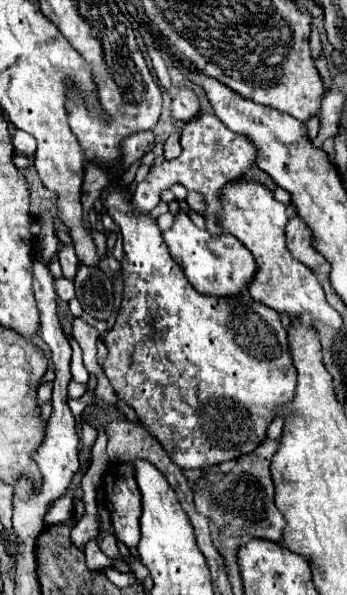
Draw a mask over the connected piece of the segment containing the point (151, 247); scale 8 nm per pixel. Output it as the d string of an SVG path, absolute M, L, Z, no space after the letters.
M113 180L113 184L101 190L99 200L121 228L125 250L121 260L125 280L123 302L115 326L105 334L109 354L103 362L103 372L117 396L135 408L145 430L161 442L169 458L183 470L211 468L253 452L259 442L265 440L275 410L293 400L297 386L297 370L289 354L287 330L281 326L279 314L261 306L261 302L253 300L249 294L241 294L241 298L197 294L181 266L171 258L155 218L133 210L127 188Z

